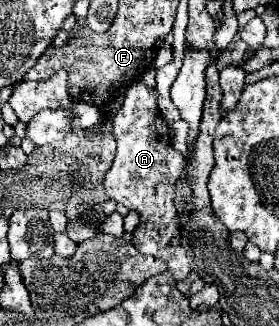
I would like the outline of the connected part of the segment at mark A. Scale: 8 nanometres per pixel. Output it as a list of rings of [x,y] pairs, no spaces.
[[[134,81],[126,89],[126,99],[114,117],[114,137],[118,143],[116,157],[112,167],[104,177],[106,195],[126,205],[130,211],[140,215],[140,223],[132,233],[132,245],[150,257],[158,257],[172,271],[176,281],[188,277],[188,255],[180,245],[180,227],[178,227],[178,201],[176,201],[176,183],[180,171],[184,173],[184,155],[170,145],[168,125],[158,113],[158,91],[146,87],[140,81]]]

